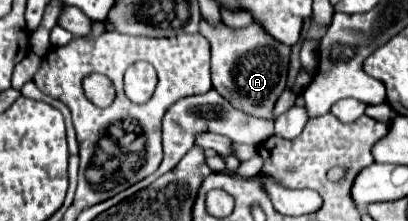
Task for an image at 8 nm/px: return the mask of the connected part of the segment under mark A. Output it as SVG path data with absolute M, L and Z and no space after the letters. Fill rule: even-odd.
M201 18L199 32L211 42L213 88L237 110L249 112L255 118L273 120L273 106L287 84L291 46L277 42L255 20L247 28L235 30L223 22L209 24L205 18Z

